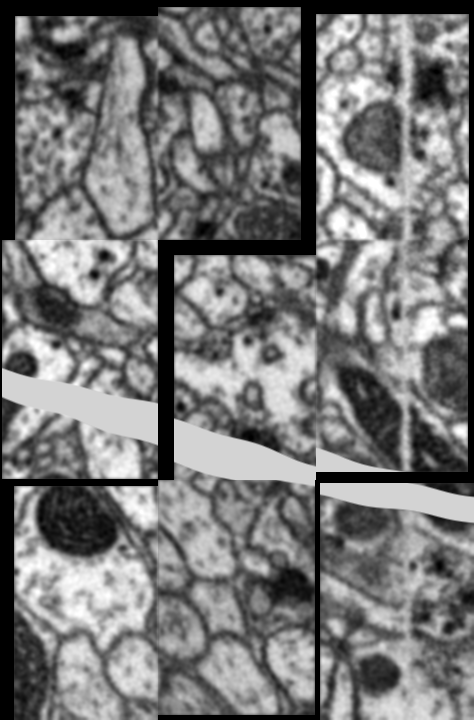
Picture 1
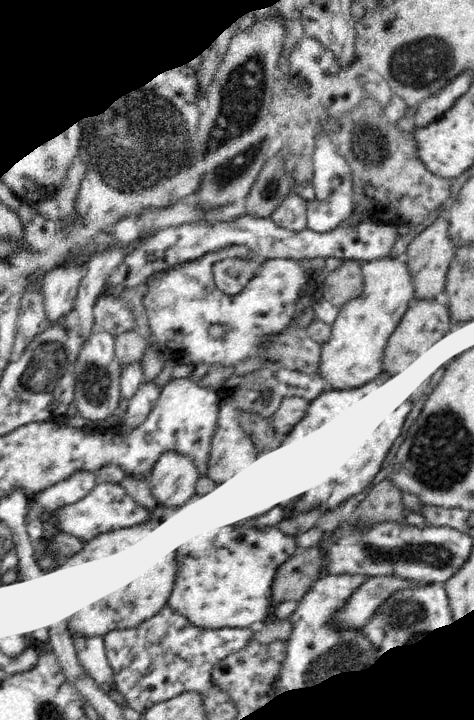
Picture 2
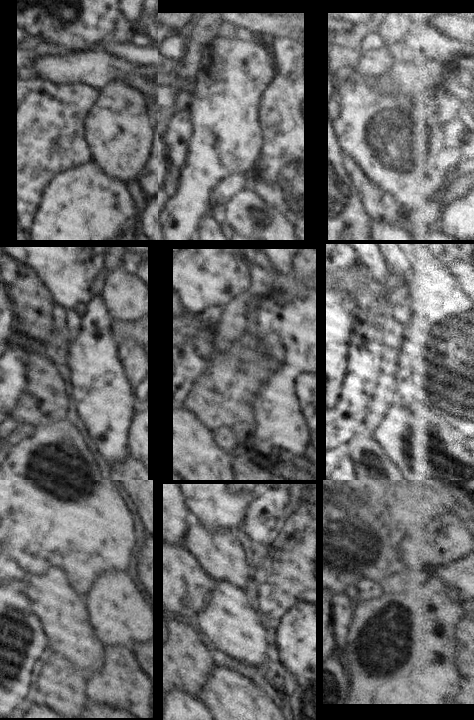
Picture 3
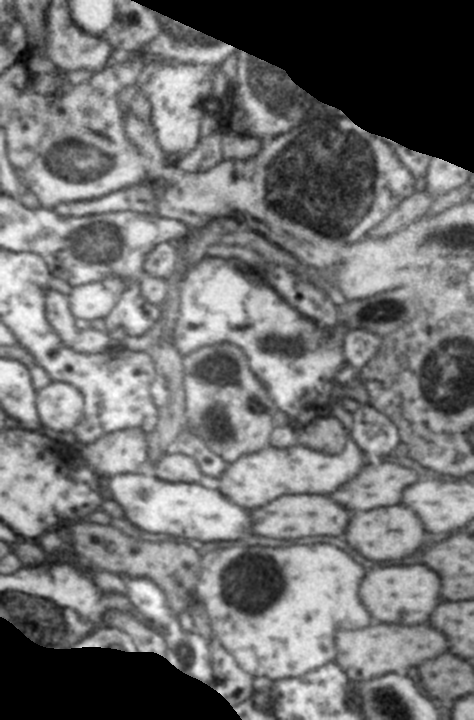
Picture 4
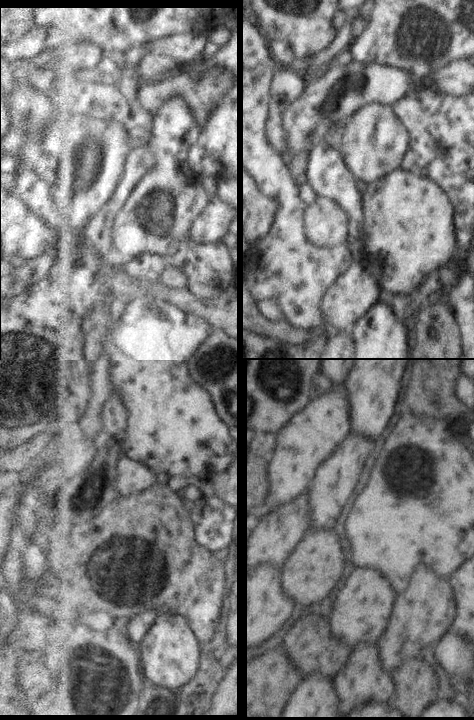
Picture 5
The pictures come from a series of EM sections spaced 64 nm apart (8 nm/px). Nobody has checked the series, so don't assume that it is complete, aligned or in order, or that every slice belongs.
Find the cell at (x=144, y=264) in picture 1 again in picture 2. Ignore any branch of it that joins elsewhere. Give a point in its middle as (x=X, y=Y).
(x=173, y=479)

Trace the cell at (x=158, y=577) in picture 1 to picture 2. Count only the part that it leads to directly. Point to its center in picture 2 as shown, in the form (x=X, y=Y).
(x=423, y=325)

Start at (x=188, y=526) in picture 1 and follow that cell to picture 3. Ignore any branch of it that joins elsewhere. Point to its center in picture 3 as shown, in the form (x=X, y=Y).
(x=180, y=439)

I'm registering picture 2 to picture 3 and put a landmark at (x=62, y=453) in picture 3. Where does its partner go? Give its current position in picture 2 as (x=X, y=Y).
(x=414, y=462)

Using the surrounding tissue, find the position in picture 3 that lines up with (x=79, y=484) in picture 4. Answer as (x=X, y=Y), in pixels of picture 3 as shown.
(x=79, y=272)

